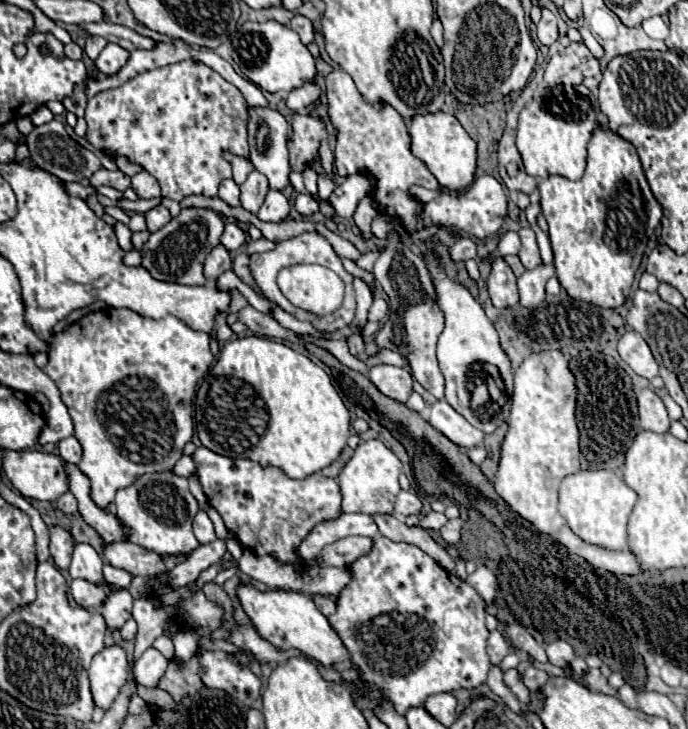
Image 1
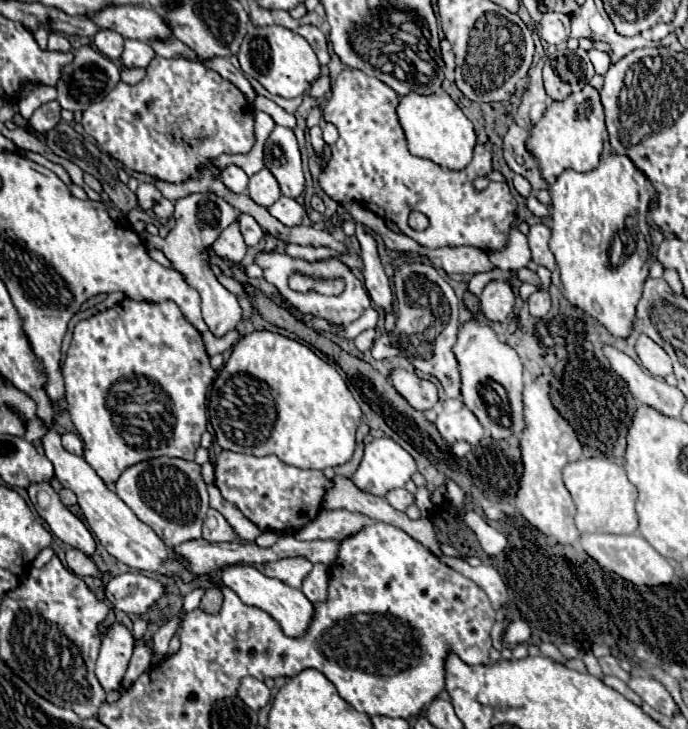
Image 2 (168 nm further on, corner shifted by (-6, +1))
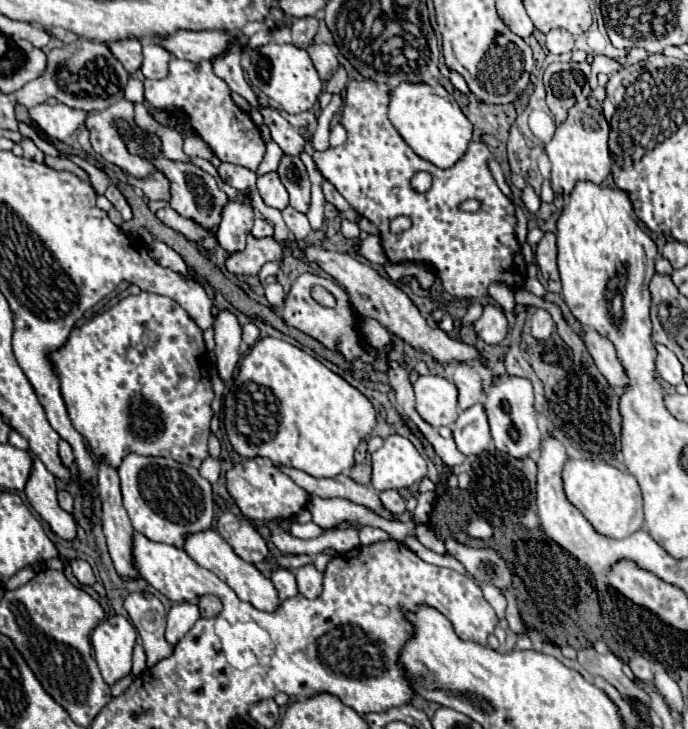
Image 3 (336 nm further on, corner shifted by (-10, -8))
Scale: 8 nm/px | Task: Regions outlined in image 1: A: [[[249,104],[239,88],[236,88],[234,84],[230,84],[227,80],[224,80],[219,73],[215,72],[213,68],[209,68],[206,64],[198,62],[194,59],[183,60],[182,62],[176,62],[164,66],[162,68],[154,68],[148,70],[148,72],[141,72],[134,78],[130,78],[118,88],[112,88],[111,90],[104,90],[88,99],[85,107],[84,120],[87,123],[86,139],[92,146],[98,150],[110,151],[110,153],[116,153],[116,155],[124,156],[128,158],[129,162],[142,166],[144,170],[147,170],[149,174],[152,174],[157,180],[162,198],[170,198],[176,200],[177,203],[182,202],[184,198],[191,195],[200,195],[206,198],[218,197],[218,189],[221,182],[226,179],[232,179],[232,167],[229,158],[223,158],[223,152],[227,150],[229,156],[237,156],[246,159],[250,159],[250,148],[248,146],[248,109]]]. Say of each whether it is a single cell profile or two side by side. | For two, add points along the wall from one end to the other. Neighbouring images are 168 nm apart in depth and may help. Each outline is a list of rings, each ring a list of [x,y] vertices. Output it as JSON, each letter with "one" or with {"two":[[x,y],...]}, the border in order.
{"A":"one"}

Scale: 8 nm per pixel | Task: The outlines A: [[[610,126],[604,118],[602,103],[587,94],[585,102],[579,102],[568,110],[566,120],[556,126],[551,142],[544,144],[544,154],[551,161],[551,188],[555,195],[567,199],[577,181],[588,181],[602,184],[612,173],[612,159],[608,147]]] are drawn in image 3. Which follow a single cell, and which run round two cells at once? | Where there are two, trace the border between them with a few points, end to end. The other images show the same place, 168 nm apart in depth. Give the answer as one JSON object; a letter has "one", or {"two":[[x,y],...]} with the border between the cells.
{"A":"one"}

